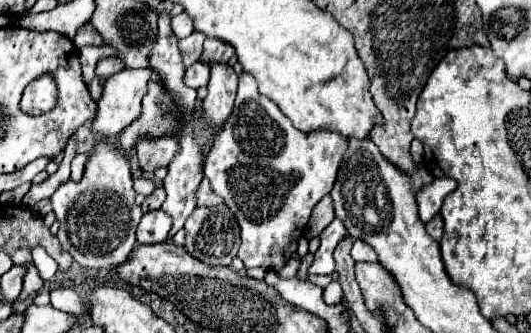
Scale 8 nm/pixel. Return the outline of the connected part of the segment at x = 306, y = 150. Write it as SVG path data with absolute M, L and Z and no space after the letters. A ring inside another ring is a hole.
M239 75L235 109L225 127L215 135L213 149L205 159L205 177L209 179L213 191L225 199L225 205L237 217L241 227L241 247L237 257L247 269L263 267L267 271L279 271L291 259L291 255L297 251L297 241L305 231L313 207L331 191L335 183L345 149L347 139L337 131L319 129L303 133L295 129L287 115L283 115L283 111L271 99L257 93L257 85L251 75Z

